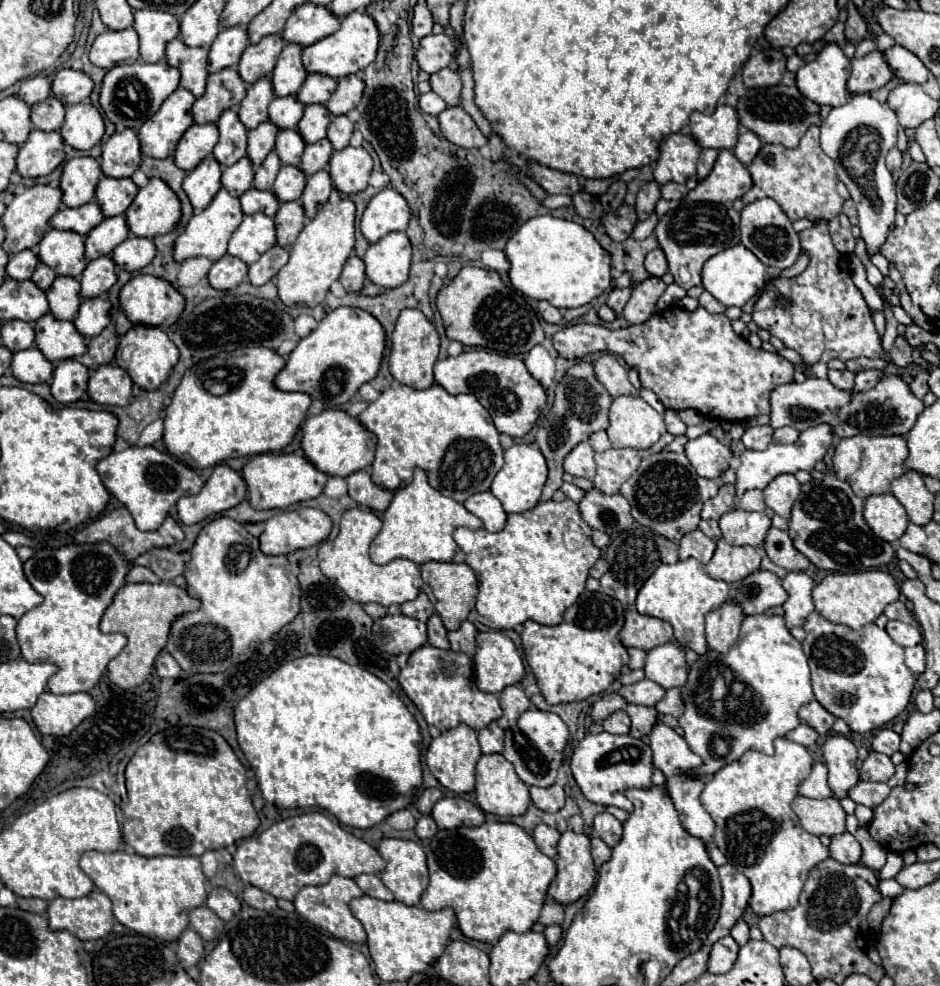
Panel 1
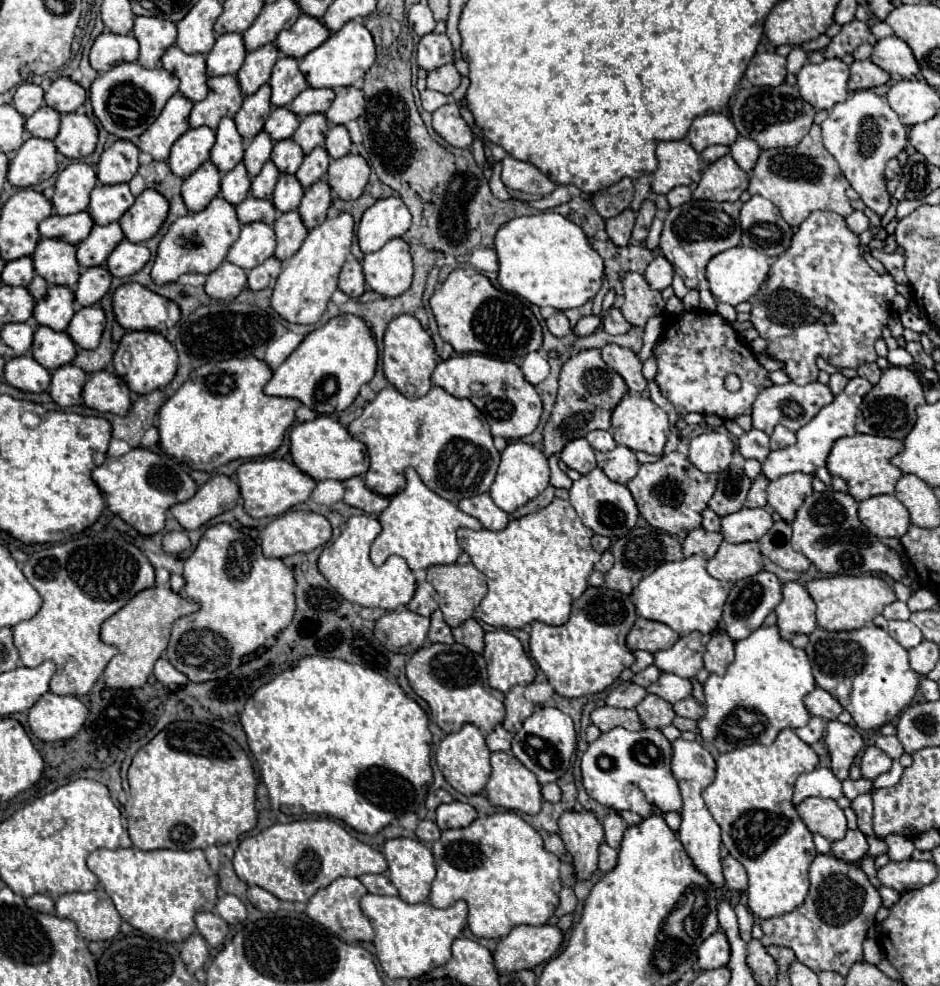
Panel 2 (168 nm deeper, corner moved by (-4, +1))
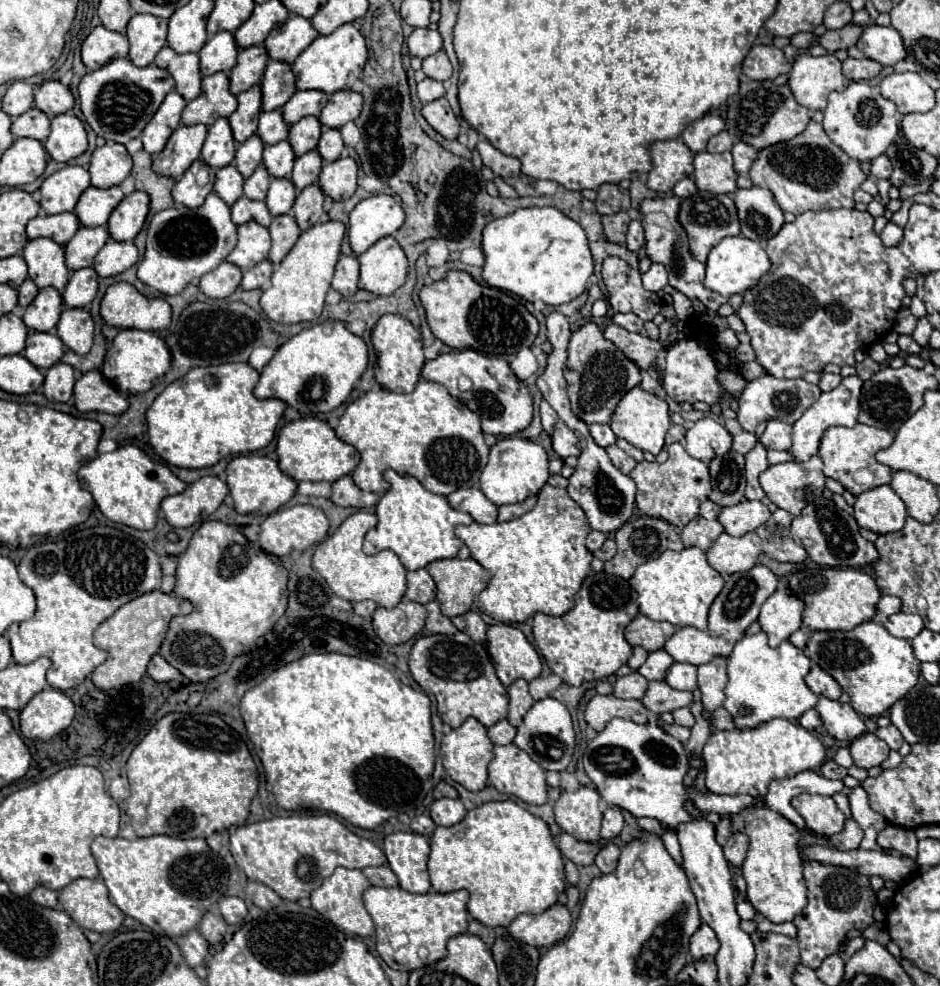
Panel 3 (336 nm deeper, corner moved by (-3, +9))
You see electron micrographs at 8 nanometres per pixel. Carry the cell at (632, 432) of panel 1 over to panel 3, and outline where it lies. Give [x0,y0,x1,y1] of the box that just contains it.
[610,386,670,454]

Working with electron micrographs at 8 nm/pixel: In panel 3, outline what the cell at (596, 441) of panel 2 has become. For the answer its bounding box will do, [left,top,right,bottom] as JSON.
[588,424,616,448]

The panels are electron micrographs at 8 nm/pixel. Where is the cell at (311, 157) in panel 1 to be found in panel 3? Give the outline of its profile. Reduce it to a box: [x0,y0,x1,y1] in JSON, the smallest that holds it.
[292,150,322,190]

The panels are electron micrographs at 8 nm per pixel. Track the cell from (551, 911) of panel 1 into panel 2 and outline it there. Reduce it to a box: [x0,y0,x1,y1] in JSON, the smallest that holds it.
[555,886,577,916]

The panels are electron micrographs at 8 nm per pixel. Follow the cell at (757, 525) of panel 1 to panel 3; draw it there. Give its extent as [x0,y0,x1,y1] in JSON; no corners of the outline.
[718,500,770,536]

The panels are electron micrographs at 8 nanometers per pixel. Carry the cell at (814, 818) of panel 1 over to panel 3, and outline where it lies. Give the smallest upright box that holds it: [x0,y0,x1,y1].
[792,794,846,838]

